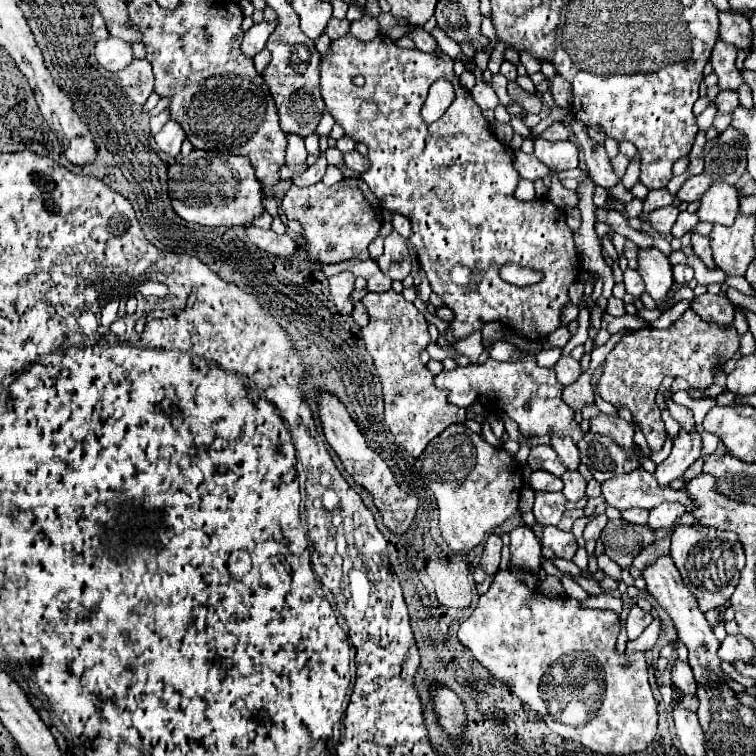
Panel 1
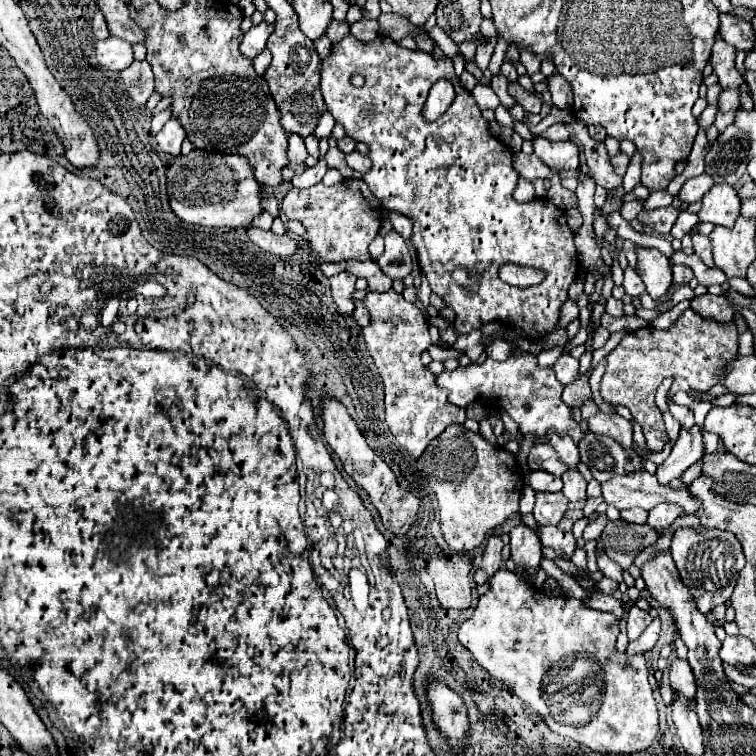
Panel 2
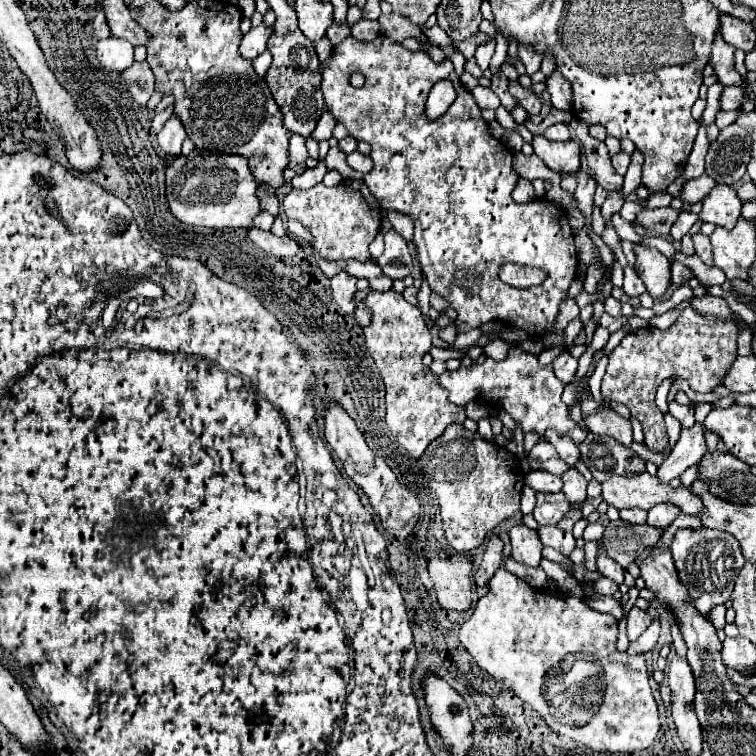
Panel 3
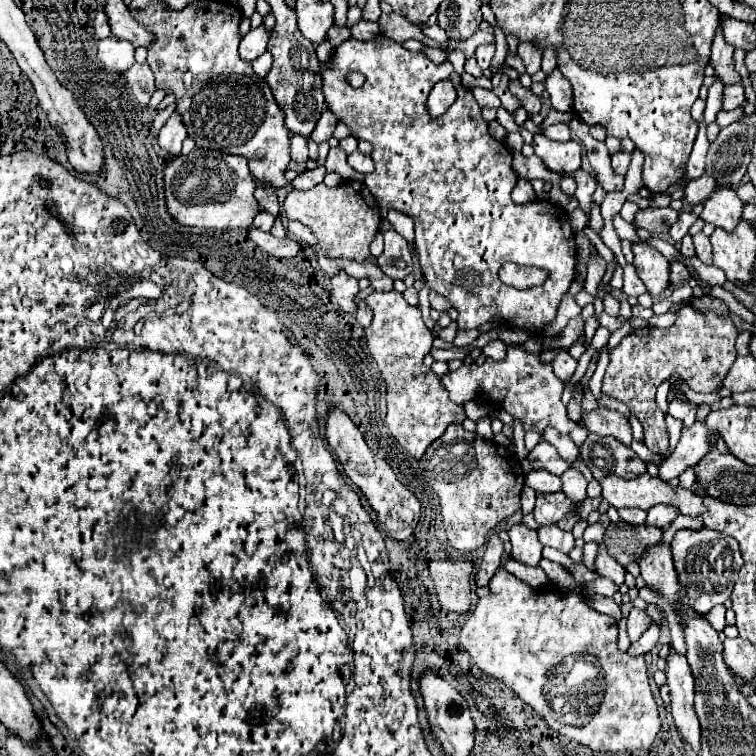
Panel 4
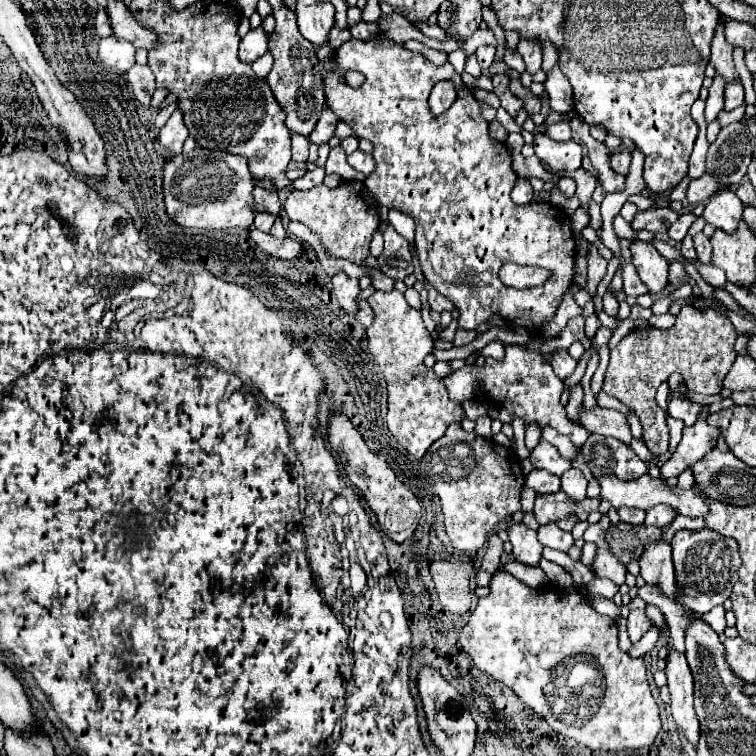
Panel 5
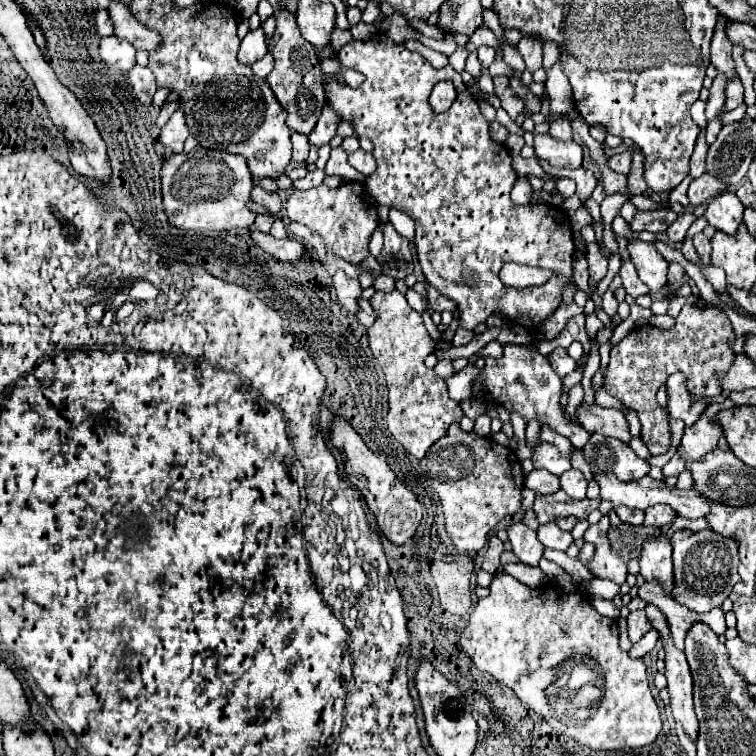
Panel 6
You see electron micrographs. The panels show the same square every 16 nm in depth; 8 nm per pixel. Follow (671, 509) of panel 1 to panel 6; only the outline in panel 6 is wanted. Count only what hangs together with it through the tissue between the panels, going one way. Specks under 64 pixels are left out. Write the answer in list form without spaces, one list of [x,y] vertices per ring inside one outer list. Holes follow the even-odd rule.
[[[652,506],[652,508],[646,508],[644,514],[646,514],[644,526],[656,526],[656,528],[668,526],[676,518],[676,512],[672,512],[672,508],[668,506]]]

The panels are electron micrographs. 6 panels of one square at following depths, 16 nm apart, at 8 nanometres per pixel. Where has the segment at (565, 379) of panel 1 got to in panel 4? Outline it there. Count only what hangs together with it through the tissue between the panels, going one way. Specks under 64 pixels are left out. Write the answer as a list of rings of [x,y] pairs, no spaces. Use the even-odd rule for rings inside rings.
[[[560,348],[558,354],[556,354],[554,360],[552,360],[552,368],[554,368],[556,376],[558,376],[562,382],[566,382],[566,380],[574,374],[576,366],[578,366],[578,362],[576,362],[564,348]]]

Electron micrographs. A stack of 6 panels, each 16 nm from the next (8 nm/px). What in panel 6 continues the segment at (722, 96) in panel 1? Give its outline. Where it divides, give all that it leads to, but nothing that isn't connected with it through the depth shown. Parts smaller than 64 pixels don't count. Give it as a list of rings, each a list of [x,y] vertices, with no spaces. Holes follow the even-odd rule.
[[[734,74],[726,86],[726,108],[728,110],[734,110],[736,106],[740,106],[744,102],[744,88],[742,88],[742,82],[738,78],[738,74]]]

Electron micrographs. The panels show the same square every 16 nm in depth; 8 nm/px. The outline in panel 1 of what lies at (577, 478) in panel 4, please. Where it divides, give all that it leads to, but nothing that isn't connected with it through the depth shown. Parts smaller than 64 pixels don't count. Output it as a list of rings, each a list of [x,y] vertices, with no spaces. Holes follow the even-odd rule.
[[[568,470],[562,474],[562,482],[564,482],[564,496],[570,502],[578,502],[580,498],[586,496],[586,480],[582,478],[582,474],[578,470]]]

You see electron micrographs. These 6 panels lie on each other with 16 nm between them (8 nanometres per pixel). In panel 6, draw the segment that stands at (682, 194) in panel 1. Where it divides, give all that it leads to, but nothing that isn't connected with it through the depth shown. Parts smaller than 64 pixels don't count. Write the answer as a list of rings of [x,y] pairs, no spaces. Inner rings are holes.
[[[706,172],[690,184],[688,200],[690,200],[692,206],[700,206],[700,204],[706,204],[708,200],[712,200],[714,196],[718,196],[724,190],[726,190],[726,184]]]

